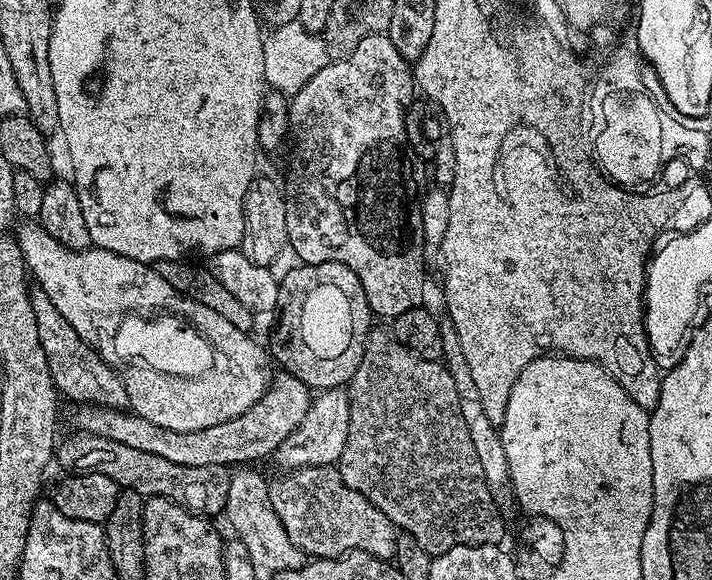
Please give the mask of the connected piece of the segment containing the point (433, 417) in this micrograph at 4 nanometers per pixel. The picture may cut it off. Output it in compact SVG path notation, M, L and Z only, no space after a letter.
M376 330L369 335L362 362L358 362L358 370L346 391L350 402L350 430L338 467L340 477L350 490L358 490L358 494L378 506L396 529L410 534L432 557L441 556L459 544L501 543L506 520L494 506L474 442L470 442L470 430L466 430L466 418L462 418L454 378L441 361L422 358L387 331Z

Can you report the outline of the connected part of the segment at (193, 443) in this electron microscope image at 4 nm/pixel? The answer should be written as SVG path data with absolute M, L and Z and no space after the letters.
M283 370L271 377L268 389L246 410L246 414L238 414L238 418L230 418L230 422L218 422L218 426L206 426L206 430L190 430L175 432L162 426L154 426L154 422L146 422L146 418L137 416L128 410L115 408L98 408L80 406L75 410L76 424L81 433L89 436L110 438L114 442L122 442L122 446L134 446L134 450L146 450L146 454L158 454L158 458L167 458L169 462L178 462L178 466L252 466L255 460L271 457L294 434L294 430L306 418L308 407L314 396L308 385L303 384Z

